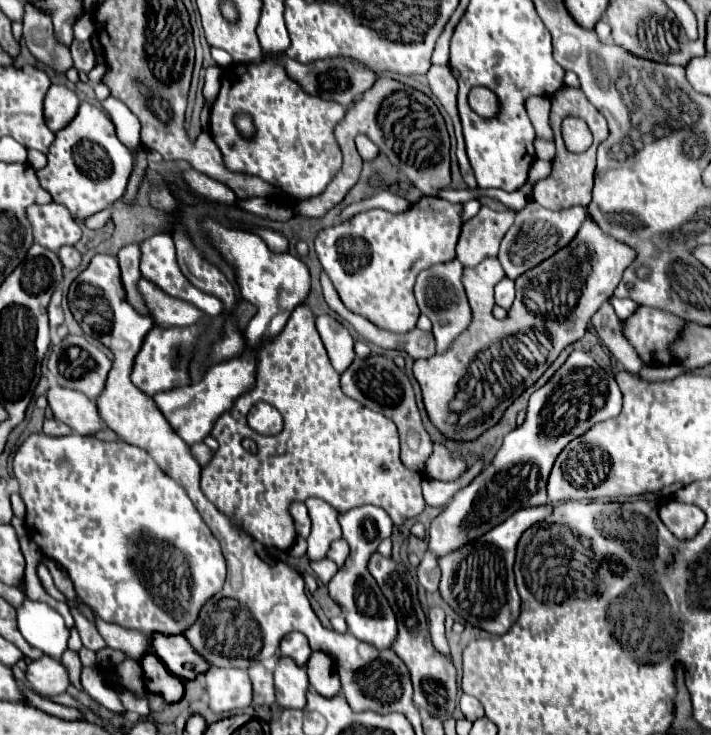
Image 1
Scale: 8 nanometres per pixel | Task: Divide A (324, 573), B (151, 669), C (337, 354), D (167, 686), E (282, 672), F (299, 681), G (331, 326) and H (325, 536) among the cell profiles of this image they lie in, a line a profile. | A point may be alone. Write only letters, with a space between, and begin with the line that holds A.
A
B D
C G
E F
H

